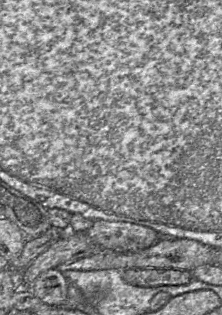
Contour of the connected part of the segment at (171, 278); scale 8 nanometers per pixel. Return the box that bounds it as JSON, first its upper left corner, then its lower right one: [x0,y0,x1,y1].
[122,268,193,287]

